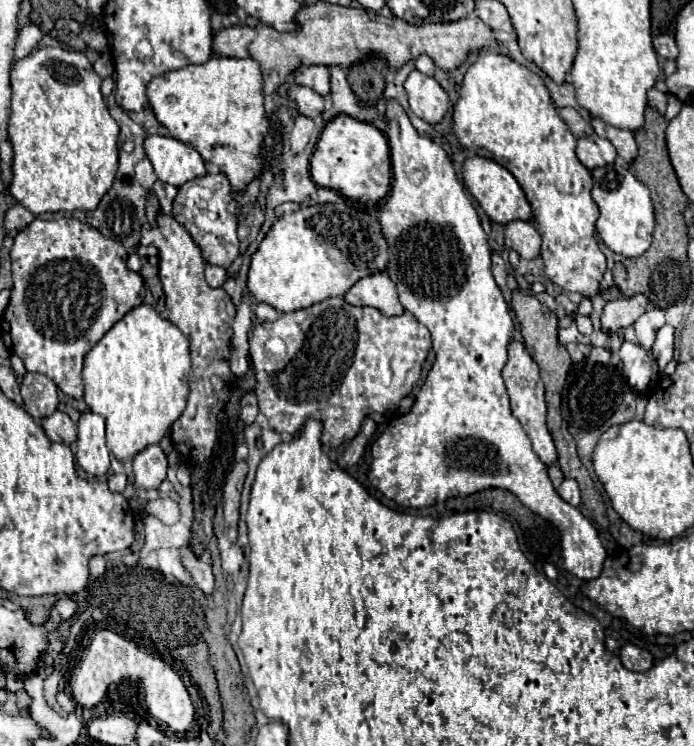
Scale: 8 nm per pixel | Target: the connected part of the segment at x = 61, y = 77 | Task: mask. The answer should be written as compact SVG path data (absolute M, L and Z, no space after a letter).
M40 47L14 63L10 83L12 115L8 133L14 147L12 197L34 215L76 209L94 211L116 177L116 141L120 129L108 113L100 91L102 79L92 69L92 63L84 51Z

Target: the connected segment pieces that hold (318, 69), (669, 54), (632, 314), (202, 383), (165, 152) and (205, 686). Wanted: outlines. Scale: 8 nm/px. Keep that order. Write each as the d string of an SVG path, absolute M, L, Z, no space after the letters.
M300 65L298 69L292 71L292 79L298 85L312 87L320 95L330 93L330 73L328 67L324 65Z
M658 35L654 37L654 49L658 55L662 55L664 59L676 59L678 57L678 47L674 37L670 35Z
M644 295L622 297L606 303L602 313L602 329L604 331L620 331L636 323L636 319L646 311L648 299Z
M158 213L156 229L142 229L140 244L158 247L160 255L160 281L166 295L166 311L162 317L176 325L190 339L192 355L192 377L188 405L180 419L172 425L170 437L174 447L196 465L202 465L216 445L218 431L218 411L226 405L230 397L230 345L233 336L232 325L236 317L236 307L228 293L214 289L204 279L204 259L200 247L192 241L190 233L174 219Z
M150 135L144 141L144 151L154 165L158 179L174 187L206 175L204 159L200 157L200 153L174 137Z
M200 641L196 645L180 647L178 651L174 651L174 659L184 663L184 667L192 675L192 681L198 685L204 701L208 703L210 723L218 723L220 721L220 729L222 729L222 705L220 705L218 689L216 689L214 669L210 667L210 661L208 661L208 647L206 647L206 643Z

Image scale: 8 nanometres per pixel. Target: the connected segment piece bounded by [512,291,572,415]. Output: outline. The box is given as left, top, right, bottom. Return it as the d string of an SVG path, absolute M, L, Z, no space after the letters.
M514 291L512 309L514 309L514 315L520 323L520 333L524 337L526 349L540 365L540 375L542 375L542 381L546 385L548 415L560 415L560 393L562 393L562 387L564 387L564 381L566 381L566 375L568 375L572 361L570 361L568 351L558 343L558 319L552 311L548 311L544 305L540 305L540 301L534 295L522 293L522 291Z

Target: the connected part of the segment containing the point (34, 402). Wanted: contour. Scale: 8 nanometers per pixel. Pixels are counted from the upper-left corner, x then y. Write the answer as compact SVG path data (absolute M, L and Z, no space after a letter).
M26 373L22 379L22 399L24 409L36 419L50 417L58 407L58 389L52 379L40 373Z

